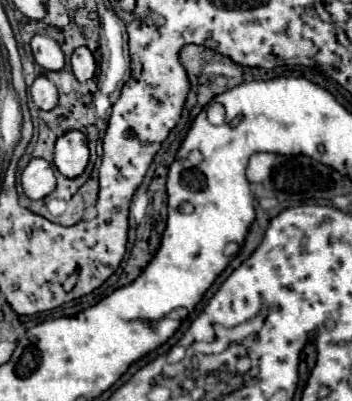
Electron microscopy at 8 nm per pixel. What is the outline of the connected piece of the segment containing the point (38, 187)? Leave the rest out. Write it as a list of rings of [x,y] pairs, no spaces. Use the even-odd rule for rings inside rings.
[[[31,159],[21,173],[21,185],[29,199],[43,199],[55,189],[55,173],[49,161]]]

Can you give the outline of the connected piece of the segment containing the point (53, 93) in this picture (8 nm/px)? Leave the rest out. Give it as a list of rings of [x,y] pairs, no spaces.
[[[39,75],[33,81],[29,93],[31,93],[33,103],[39,109],[43,109],[43,111],[49,111],[49,109],[53,109],[57,105],[57,89],[55,89],[55,85],[45,75]]]

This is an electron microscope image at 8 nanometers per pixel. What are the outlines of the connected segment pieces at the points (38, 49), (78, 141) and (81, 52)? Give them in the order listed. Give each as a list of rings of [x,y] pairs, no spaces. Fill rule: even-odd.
[[[35,35],[31,39],[31,49],[33,49],[33,57],[35,61],[49,69],[49,71],[59,71],[63,69],[65,61],[63,61],[63,51],[59,49],[59,43],[47,35]]]
[[[67,131],[55,143],[55,167],[65,177],[77,177],[83,173],[89,161],[87,137],[81,131]]]
[[[87,47],[75,49],[75,53],[71,55],[71,67],[73,67],[77,81],[91,79],[95,75],[95,59],[93,59],[91,51]]]

